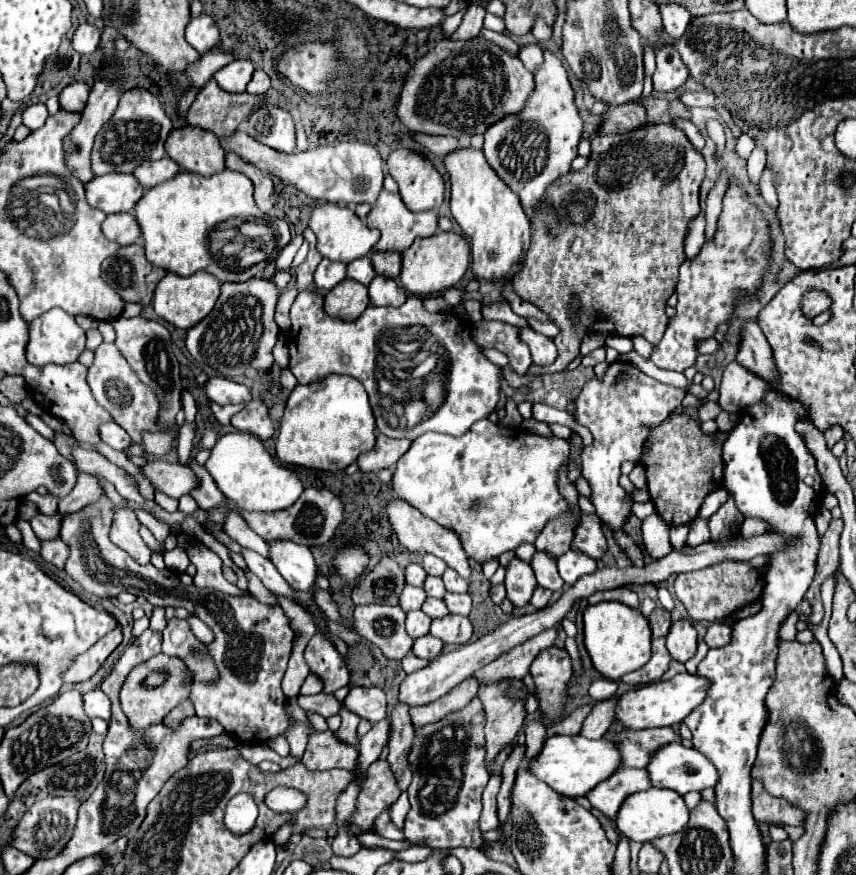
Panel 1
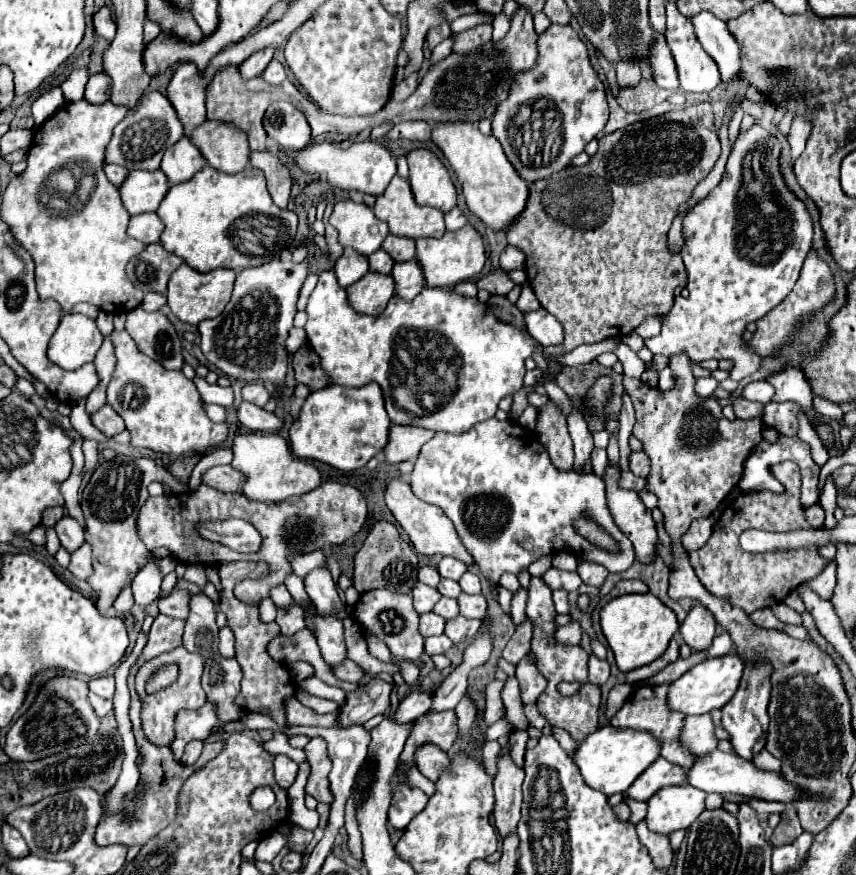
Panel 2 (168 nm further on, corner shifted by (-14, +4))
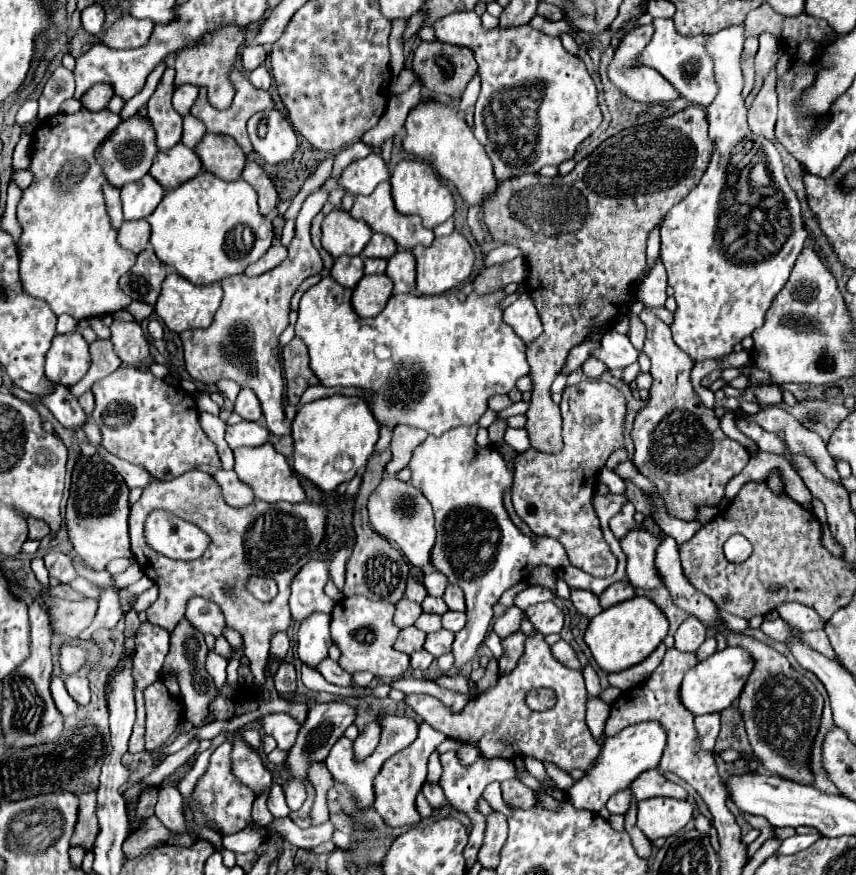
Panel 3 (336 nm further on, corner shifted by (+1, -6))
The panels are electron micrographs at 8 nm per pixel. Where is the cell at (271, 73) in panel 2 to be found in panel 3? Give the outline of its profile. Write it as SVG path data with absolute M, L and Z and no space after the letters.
M267 66L255 68L255 70L251 72L249 80L251 80L251 84L253 84L255 88L261 88L261 90L269 90L269 86L271 86L271 74L269 74Z

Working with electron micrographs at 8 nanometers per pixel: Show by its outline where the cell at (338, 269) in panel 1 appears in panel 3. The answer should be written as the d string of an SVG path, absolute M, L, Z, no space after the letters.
M341 256L331 268L331 276L343 288L353 288L363 276L363 258L361 256Z

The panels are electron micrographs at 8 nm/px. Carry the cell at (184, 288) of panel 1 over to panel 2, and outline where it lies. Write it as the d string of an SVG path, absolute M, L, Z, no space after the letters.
M182 264L170 278L168 284L168 306L170 310L186 324L198 324L200 320L206 318L216 318L218 314L222 314L224 306L230 302L230 294L234 288L234 270L228 268L216 268L212 272L198 272L194 268L190 268L188 264Z

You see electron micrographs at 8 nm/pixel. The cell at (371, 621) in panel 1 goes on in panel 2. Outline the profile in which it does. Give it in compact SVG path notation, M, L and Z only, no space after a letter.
M368 590L364 594L360 594L360 600L356 602L354 610L352 610L352 618L356 618L356 624L380 638L392 658L396 660L408 660L408 662L414 662L420 658L420 654L424 652L424 636L418 632L418 614L412 606L412 596L410 594L396 594L396 592L390 592L390 590Z

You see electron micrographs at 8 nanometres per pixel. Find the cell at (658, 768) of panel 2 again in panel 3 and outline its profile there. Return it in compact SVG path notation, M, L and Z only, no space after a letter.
M657 768L647 770L641 776L637 776L637 780L633 780L633 784L629 786L629 792L637 802L647 800L647 798L655 798L655 796L687 798L687 790L681 788L679 784L669 782Z

